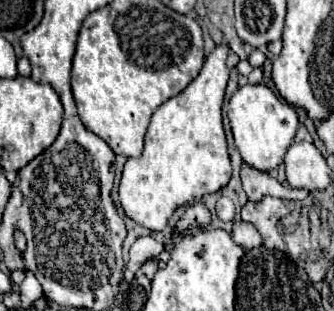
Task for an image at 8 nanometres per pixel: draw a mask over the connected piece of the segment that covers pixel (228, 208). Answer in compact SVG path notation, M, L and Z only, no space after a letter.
M228 198L218 200L216 204L216 214L220 220L234 220L234 204Z

